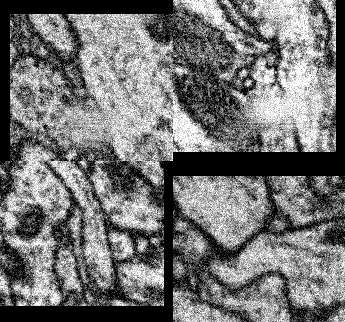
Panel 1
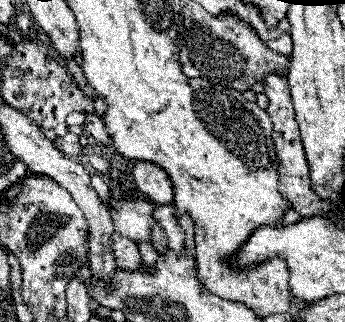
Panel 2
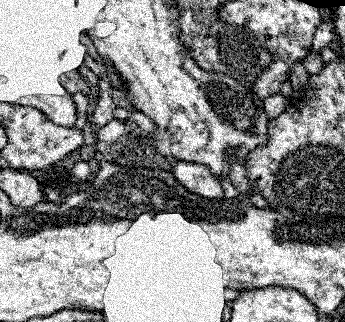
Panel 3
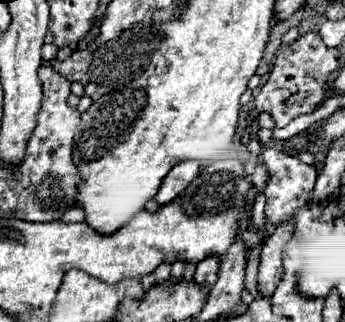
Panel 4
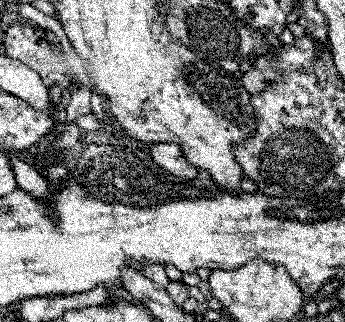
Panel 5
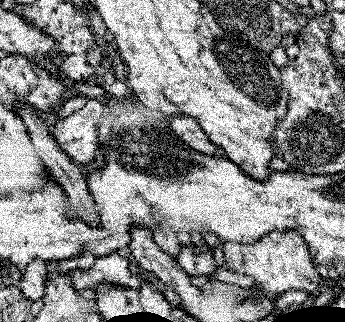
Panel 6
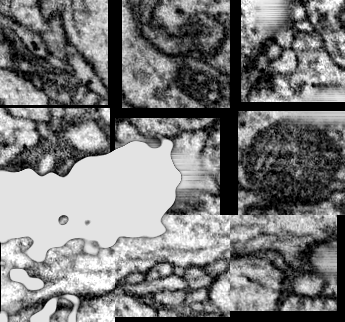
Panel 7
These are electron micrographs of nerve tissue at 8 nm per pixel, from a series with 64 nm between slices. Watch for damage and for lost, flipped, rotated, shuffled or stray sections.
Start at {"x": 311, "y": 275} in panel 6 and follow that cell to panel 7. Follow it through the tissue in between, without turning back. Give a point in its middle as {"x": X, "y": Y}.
{"x": 245, "y": 291}

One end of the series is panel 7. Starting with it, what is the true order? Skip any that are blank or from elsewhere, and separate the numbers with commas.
7, 3, 5, 6, 4, 1, 2

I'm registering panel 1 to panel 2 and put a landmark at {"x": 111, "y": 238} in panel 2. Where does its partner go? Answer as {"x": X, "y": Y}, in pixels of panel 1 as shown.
{"x": 102, "y": 222}

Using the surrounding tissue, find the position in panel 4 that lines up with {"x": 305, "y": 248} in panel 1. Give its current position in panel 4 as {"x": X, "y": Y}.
{"x": 34, "y": 243}

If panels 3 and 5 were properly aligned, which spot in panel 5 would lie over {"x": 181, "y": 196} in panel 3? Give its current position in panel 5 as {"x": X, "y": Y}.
{"x": 160, "y": 178}

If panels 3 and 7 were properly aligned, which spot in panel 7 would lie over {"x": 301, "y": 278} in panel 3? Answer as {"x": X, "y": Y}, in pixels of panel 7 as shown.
{"x": 269, "y": 242}

